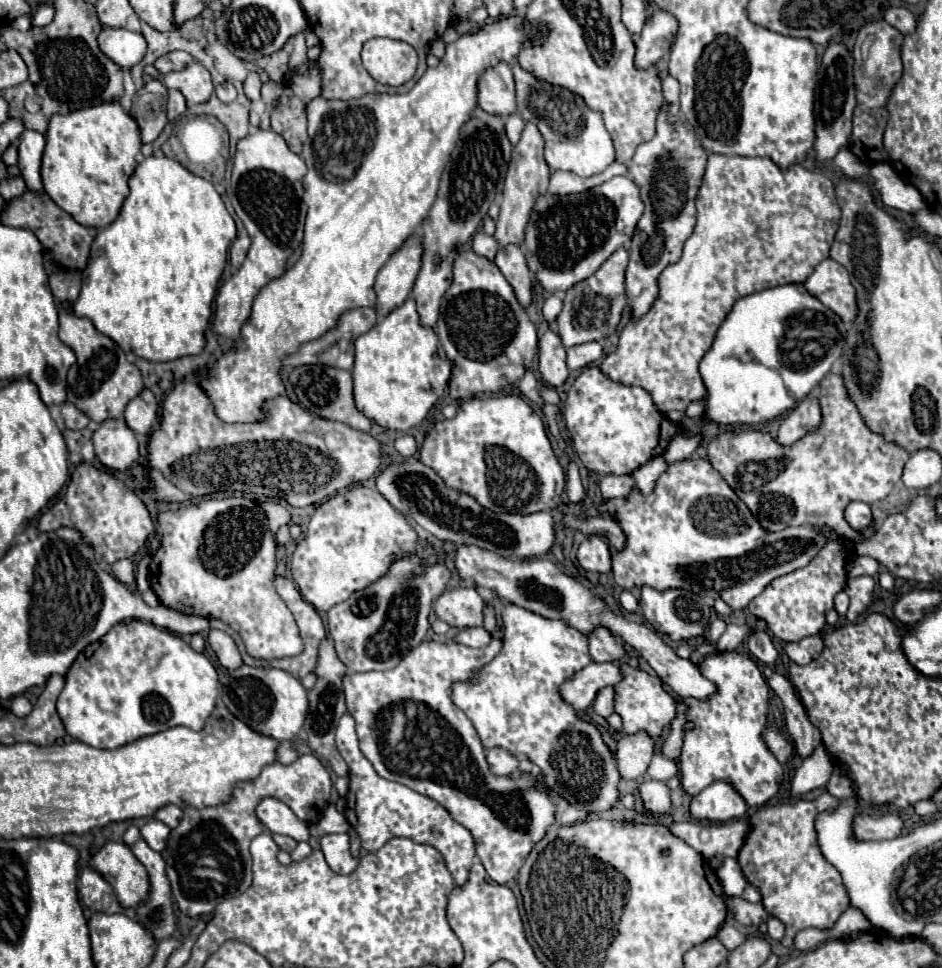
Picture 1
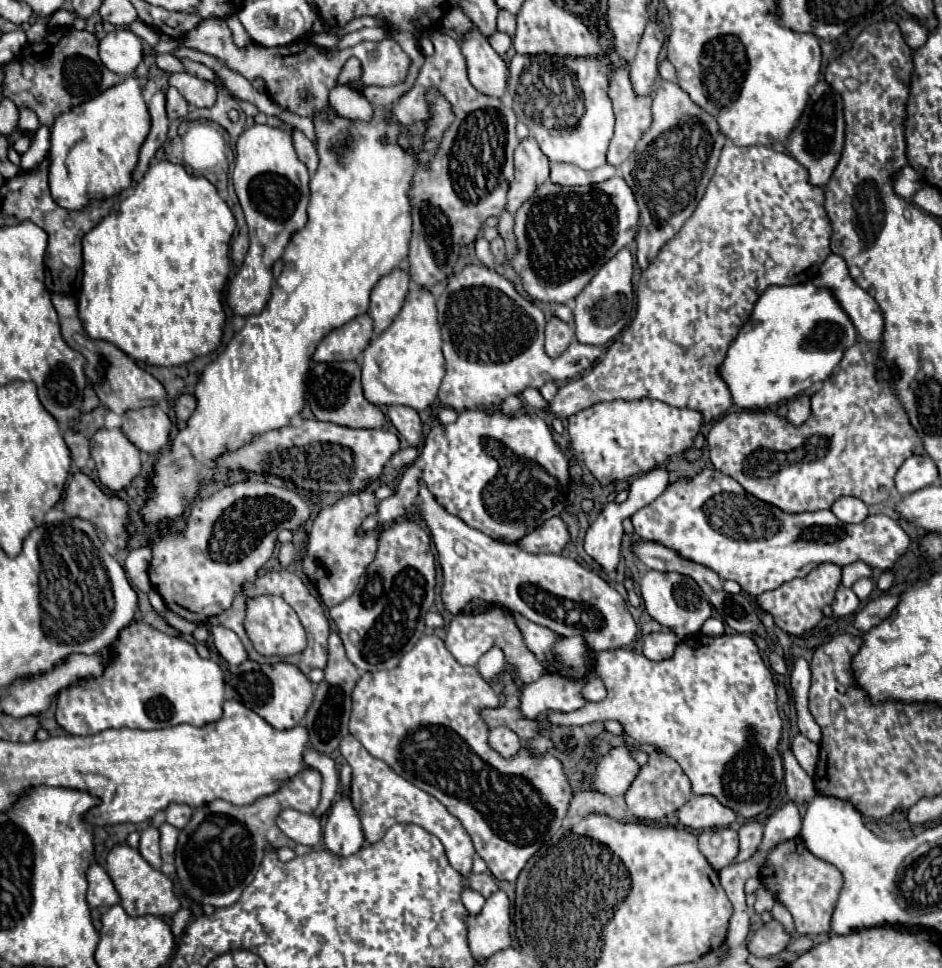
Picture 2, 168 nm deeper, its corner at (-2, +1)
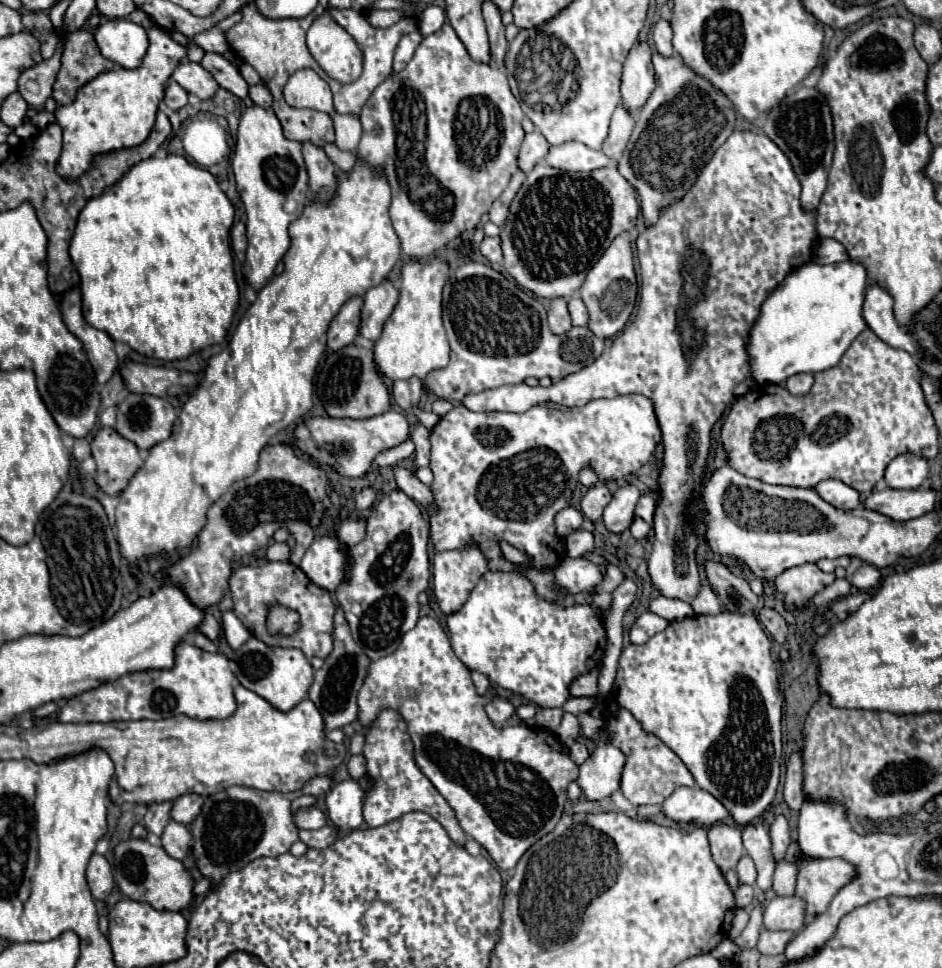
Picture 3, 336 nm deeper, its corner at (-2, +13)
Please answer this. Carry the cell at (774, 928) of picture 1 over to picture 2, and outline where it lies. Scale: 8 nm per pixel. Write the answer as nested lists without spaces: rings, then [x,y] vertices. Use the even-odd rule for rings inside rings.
[[[776,903],[774,909],[772,909],[772,917],[784,925],[784,929],[786,929],[788,935],[794,935],[794,921],[792,921],[792,915],[784,909],[784,905]]]

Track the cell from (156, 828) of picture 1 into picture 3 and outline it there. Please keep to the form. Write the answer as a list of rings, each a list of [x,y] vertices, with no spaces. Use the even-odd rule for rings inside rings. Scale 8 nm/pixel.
[[[170,821],[162,833],[162,847],[166,853],[178,861],[182,861],[190,849],[190,831],[186,825]]]

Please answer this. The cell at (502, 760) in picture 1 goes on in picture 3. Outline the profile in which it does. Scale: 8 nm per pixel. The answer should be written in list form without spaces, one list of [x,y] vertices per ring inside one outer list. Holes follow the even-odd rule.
[[[492,697],[486,703],[486,713],[488,713],[492,723],[504,725],[514,715],[514,705],[508,699],[504,699],[504,697]]]

